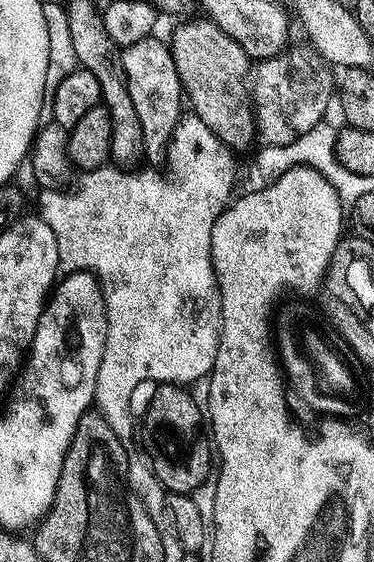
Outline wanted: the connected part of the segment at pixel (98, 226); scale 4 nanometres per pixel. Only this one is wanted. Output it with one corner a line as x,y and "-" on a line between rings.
188,111
181,114
168,145
166,165
172,179
152,167
140,174
105,167
85,172
73,193
59,193
59,188
48,187
40,197
38,213
58,239
60,269
65,274
93,273
104,293
108,326
94,405
125,447
132,441
132,396
143,381
188,387
191,381
203,382
214,367
220,342
220,288
212,266
210,235
218,215
228,208
233,196
236,165
232,157
233,150
221,143
196,113

